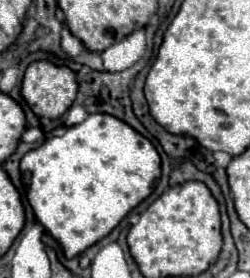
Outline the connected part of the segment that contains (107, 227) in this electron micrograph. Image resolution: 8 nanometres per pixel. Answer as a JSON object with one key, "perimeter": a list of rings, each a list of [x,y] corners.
{"perimeter":[[[89,114],[81,124],[67,128],[63,136],[53,136],[41,146],[29,150],[21,160],[21,174],[31,174],[27,200],[37,220],[61,244],[65,256],[73,258],[105,238],[153,192],[153,184],[161,176],[161,158],[153,142],[127,126],[127,122],[111,114]]]}

